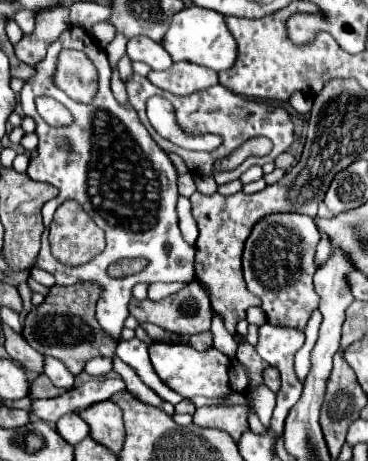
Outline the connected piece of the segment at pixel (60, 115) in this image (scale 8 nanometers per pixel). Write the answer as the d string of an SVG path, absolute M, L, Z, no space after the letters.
M37 97L37 111L49 125L67 125L71 123L69 111L51 97Z

